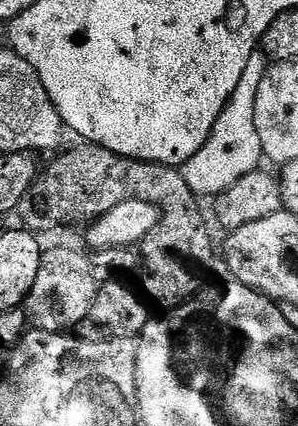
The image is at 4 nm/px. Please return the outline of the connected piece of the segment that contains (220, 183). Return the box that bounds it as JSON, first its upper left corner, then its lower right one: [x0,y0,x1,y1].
[180,52,268,196]

